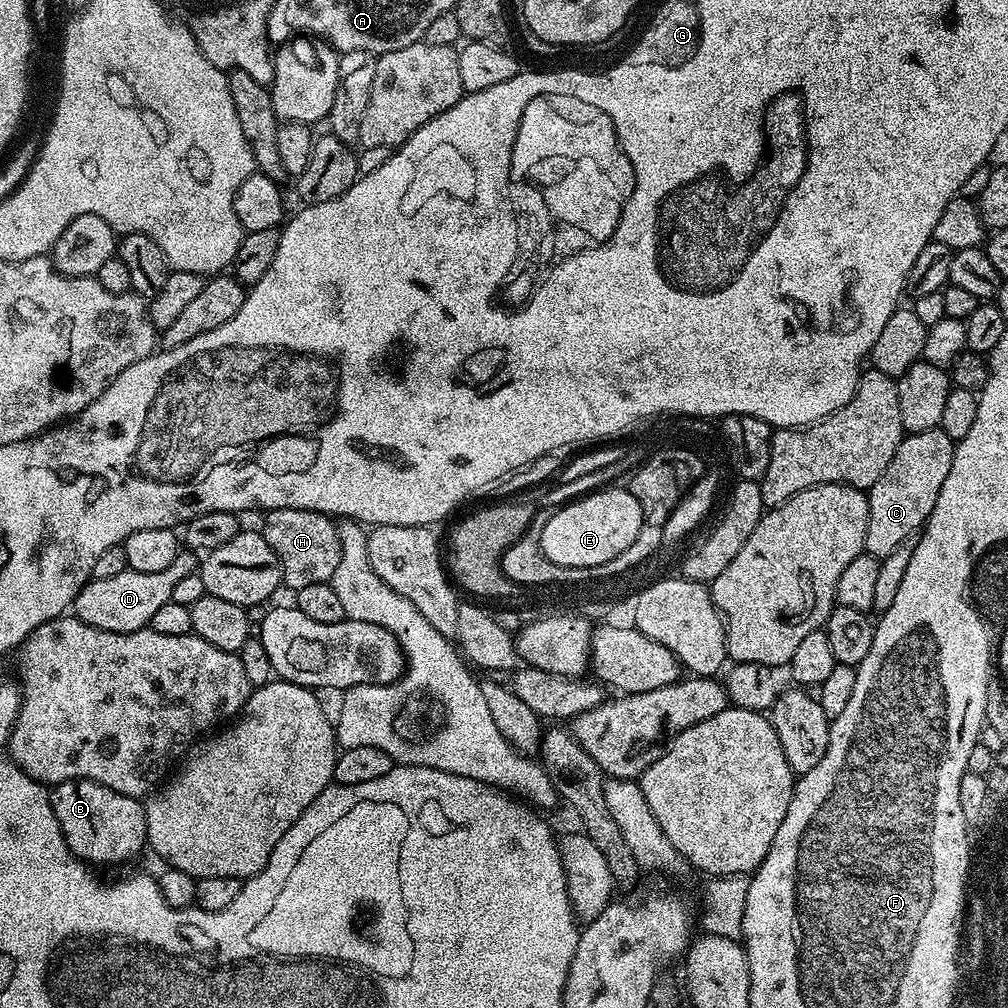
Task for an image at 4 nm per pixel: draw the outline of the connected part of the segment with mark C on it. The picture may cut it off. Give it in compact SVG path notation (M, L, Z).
M931 428L921 432L910 432L900 441L898 450L894 450L894 458L890 458L890 466L882 470L882 478L867 489L868 521L866 522L866 542L864 552L867 555L882 558L894 550L894 546L902 546L906 538L916 536L924 527L934 510L934 502L938 502L938 490L942 490L942 482L946 482L946 474L950 474L950 462L954 462L955 443L941 428Z

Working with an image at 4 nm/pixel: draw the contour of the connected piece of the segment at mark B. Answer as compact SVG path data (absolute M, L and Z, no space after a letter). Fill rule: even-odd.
M67 780L55 785L50 792L54 818L58 818L58 826L75 855L89 865L96 864L124 864L132 860L140 851L145 851L148 835L146 834L146 818L144 804L135 796L118 794L106 786L93 780Z

